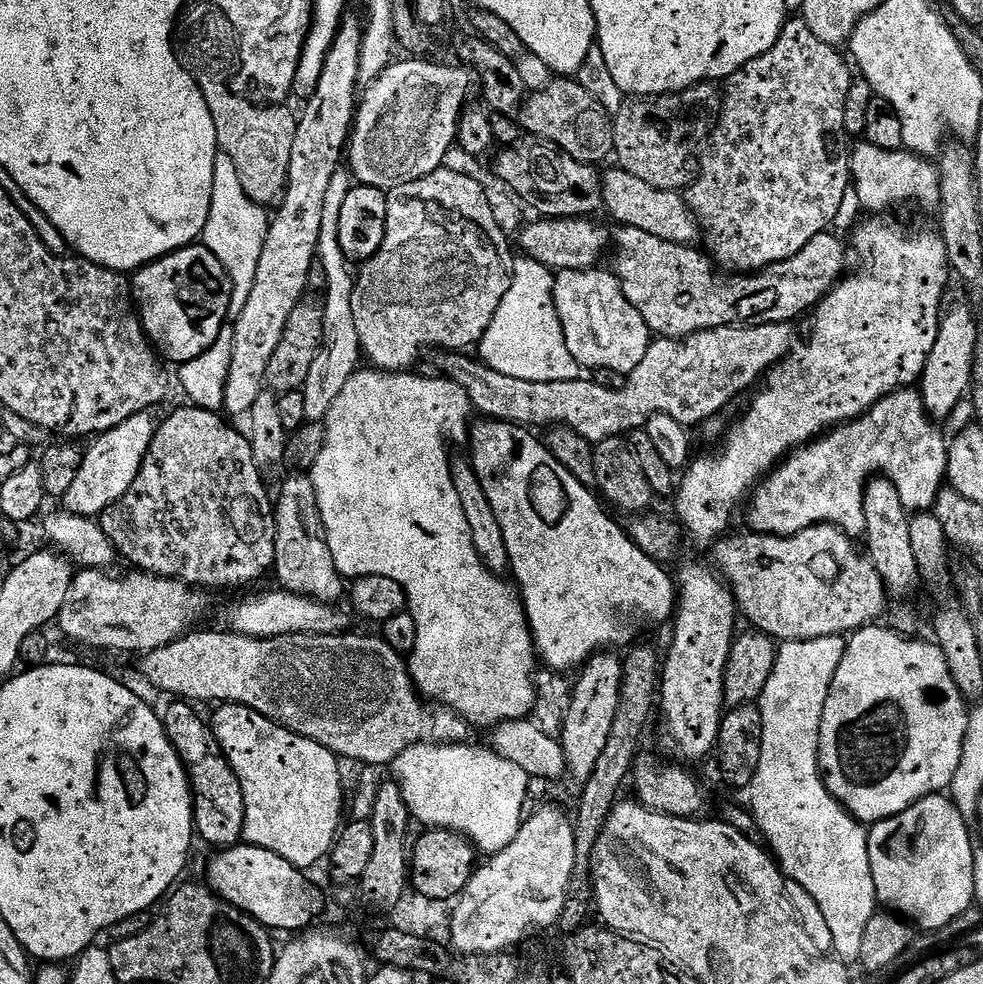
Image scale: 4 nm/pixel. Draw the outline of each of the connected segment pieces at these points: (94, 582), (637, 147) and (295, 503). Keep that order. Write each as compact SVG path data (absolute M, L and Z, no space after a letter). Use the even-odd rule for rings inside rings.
M85 568L73 575L58 625L74 643L143 654L174 642L195 625L192 624L195 620L203 618L208 608L207 591L139 570L129 573L129 576L111 576L113 573L108 570Z
M715 83L696 84L681 92L671 92L665 96L645 96L629 99L614 114L612 129L614 130L614 156L619 167L625 168L634 178L642 178L646 186L654 186L658 190L684 190L689 187L688 163L701 151L702 145L712 134L716 121L720 118L722 92Z
M296 470L284 480L280 497L274 500L276 513L276 537L274 538L274 577L281 589L299 596L308 596L323 604L339 605L346 596L346 580L334 566L334 554L326 542L326 526L322 522L322 510L318 510L318 494L314 494L314 482L304 470Z

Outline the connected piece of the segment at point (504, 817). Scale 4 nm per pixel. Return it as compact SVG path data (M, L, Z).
M415 744L396 760L390 771L406 798L408 811L425 829L447 828L472 841L477 853L506 850L520 829L522 798L526 798L528 775L502 758L491 747L462 744Z

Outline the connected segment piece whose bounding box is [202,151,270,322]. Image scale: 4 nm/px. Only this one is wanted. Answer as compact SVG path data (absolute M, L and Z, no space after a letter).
M217 151L214 162L214 194L210 202L210 214L207 216L202 242L218 258L232 282L232 294L228 320L234 322L242 314L251 287L258 270L258 261L268 233L270 216L261 205L246 198L242 182L238 178L238 169L225 152Z

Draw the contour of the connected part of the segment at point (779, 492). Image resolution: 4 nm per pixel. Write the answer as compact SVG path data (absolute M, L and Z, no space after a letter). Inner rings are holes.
M911 387L899 389L891 392L886 398L882 398L872 407L869 412L863 412L856 420L850 420L847 424L842 424L838 428L825 431L824 435L812 440L808 444L804 444L801 448L797 448L788 453L759 484L750 492L750 499L747 501L748 506L748 525L747 527L754 532L761 532L767 536L793 536L802 530L806 530L815 524L833 524L836 528L841 528L847 536L853 538L863 537L866 530L866 514L864 513L864 488L868 481L874 476L884 476L890 482L894 482L894 487L898 490L898 498L902 498L902 506L908 509L909 513L919 514L927 512L936 503L936 499L940 497L940 489L945 487L946 477L948 474L948 445L949 441L944 440L944 436L936 428L928 411L924 409L924 403L920 397L919 391L913 390Z

